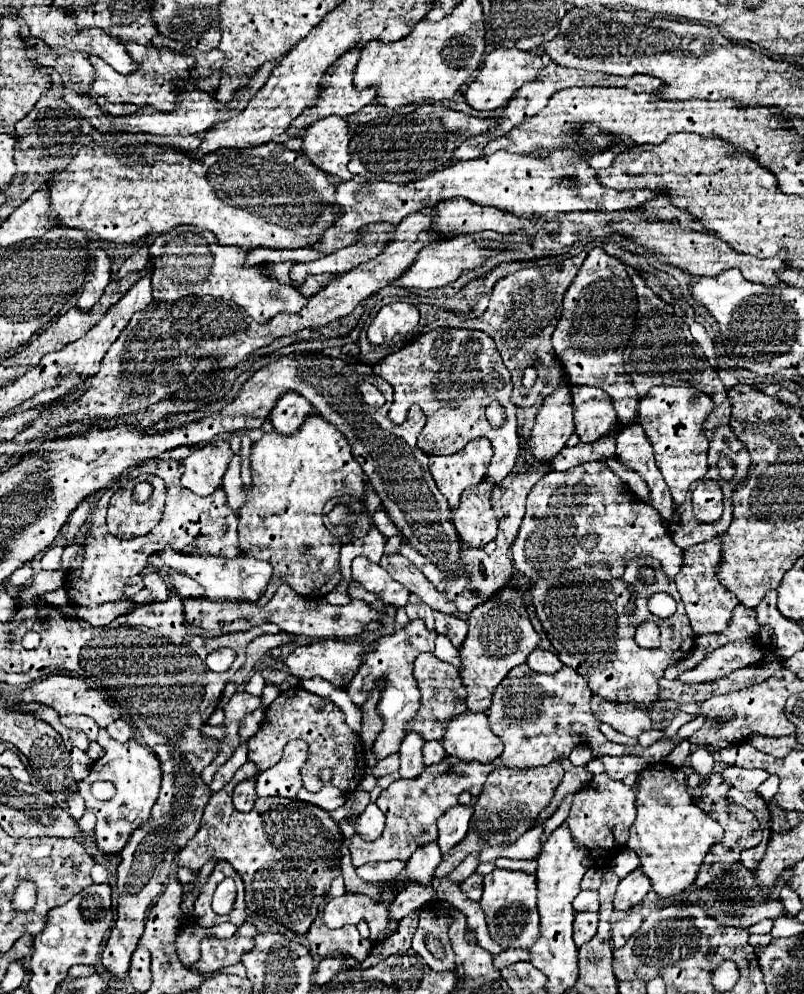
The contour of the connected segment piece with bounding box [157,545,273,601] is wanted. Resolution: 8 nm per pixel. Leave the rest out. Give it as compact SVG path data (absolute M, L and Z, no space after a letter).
M171 545L163 547L157 557L171 569L179 571L179 573L187 573L191 575L203 589L205 589L205 595L209 599L241 599L241 601L257 601L269 579L271 579L271 565L267 561L261 561L261 559L255 559L255 557L249 557L249 555L239 555L235 559L227 559L227 557L219 557L219 555L187 555L187 553L181 553L177 549L173 549Z

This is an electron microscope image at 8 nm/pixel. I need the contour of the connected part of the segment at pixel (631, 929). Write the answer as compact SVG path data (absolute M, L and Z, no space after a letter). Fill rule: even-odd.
M627 916L624 919L612 923L611 929L611 943L615 949L619 949L637 929L642 925L644 918Z

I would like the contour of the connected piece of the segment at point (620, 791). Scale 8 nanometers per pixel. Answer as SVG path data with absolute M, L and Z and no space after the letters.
M605 773L595 775L581 791L575 793L571 813L567 817L569 829L573 839L593 857L597 855L609 855L619 851L625 845L625 839L629 839L629 825L635 819L635 791L633 787L623 785L621 781L609 779Z

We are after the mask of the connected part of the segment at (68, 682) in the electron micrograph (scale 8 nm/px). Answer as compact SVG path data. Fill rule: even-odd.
M49 675L47 679L43 679L43 681L27 687L19 695L19 701L23 701L23 703L27 703L27 701L39 701L39 703L51 705L59 715L83 713L83 715L89 715L91 719L95 719L95 723L99 727L107 727L107 725L111 725L111 721L121 719L119 711L113 709L113 707L109 707L109 703L105 701L105 697L97 689L93 689L93 685L89 685L81 677L71 677L71 675Z

